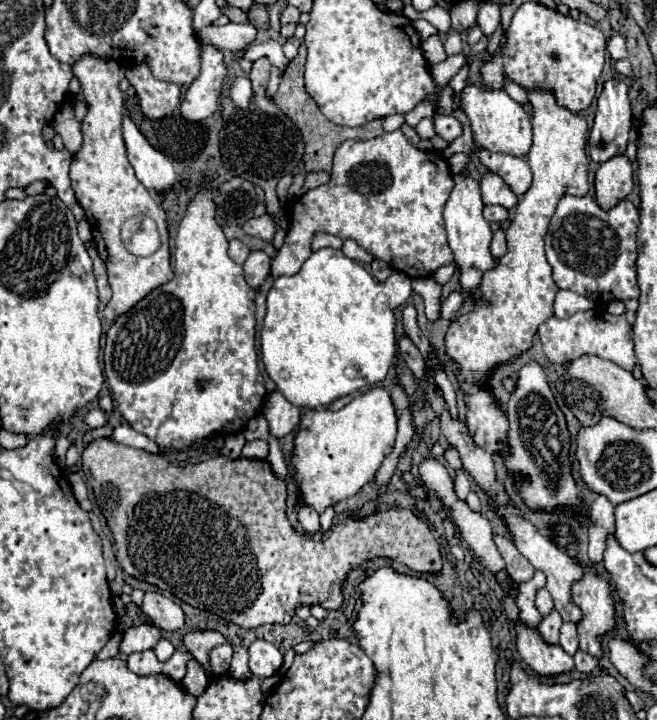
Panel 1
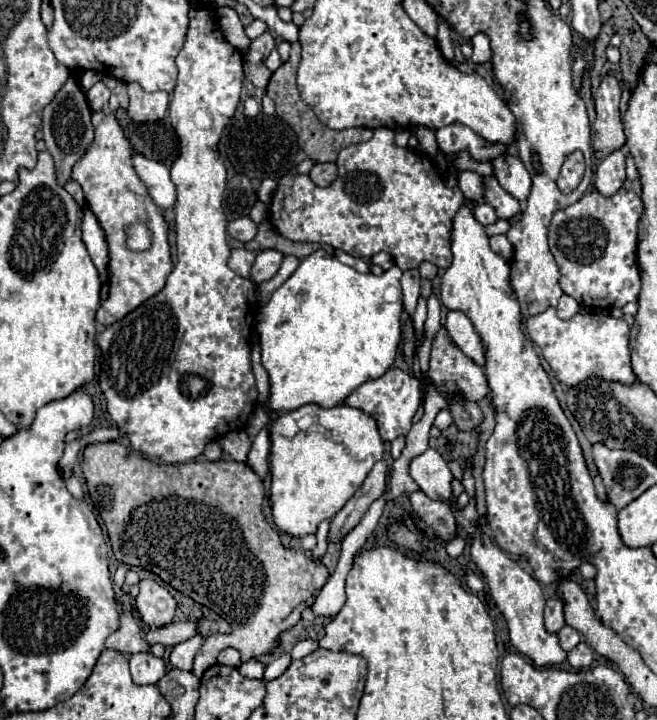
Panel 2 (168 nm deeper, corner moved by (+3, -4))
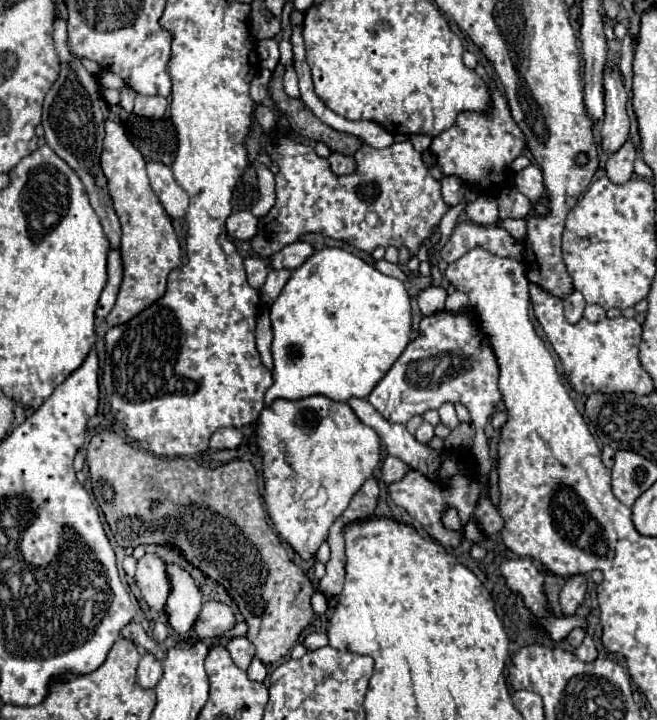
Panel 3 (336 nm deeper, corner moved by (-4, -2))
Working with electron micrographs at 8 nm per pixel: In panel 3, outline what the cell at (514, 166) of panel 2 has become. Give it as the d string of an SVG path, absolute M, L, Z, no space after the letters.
M531 164L531 166L527 166L525 170L513 174L511 184L513 184L521 194L525 194L531 202L537 202L537 200L543 196L543 192L545 192L541 170L539 170L539 166L535 166L535 164Z

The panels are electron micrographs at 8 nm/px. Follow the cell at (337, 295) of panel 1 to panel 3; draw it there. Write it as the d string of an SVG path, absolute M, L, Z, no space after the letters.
M323 248L323 250L315 252L303 266L293 270L293 274L291 274L289 282L285 284L283 292L279 294L279 298L271 306L271 324L273 324L273 336L275 336L273 344L271 344L273 384L267 390L267 394L265 394L265 402L271 404L275 398L299 400L299 398L307 398L307 396L313 396L313 394L325 394L331 400L347 402L353 396L367 398L371 394L371 390L377 386L377 382L389 372L393 362L401 356L405 346L409 344L411 340L411 300L401 280L381 274L377 268L373 268L371 264L367 264L365 260L361 260L359 256L355 256L355 254L351 254L351 252L343 250L343 248Z

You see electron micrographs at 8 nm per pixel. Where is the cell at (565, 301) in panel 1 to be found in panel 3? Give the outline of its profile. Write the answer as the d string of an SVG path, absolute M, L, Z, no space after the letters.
M573 290L569 296L563 298L563 306L565 306L565 318L571 324L577 324L583 318L583 310L585 310L585 300L583 294Z

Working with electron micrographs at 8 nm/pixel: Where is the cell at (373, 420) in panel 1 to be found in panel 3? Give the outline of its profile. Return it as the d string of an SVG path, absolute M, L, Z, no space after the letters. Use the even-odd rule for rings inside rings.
M321 394L301 400L273 400L271 406L261 410L255 424L255 436L263 456L263 500L267 504L267 514L281 538L289 542L303 560L309 560L327 540L331 524L345 512L353 494L377 468L381 448L379 436L375 434L375 430L359 422L349 404L333 402L331 398ZM297 478L305 478L309 486L297 484Z

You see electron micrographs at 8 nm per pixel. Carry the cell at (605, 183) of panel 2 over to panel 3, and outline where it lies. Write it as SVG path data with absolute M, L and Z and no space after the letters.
M627 140L615 154L609 156L605 164L607 178L611 178L611 182L615 184L625 184L633 176L633 164L635 164L635 146L631 144L631 140Z

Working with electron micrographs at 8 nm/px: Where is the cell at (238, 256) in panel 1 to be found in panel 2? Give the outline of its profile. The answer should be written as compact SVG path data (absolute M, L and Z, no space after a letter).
M234 248L234 250L232 250L232 256L230 256L230 260L228 260L228 266L230 266L236 274L248 278L248 276L250 276L250 266L252 266L254 258L256 258L254 252L244 250L244 248Z

